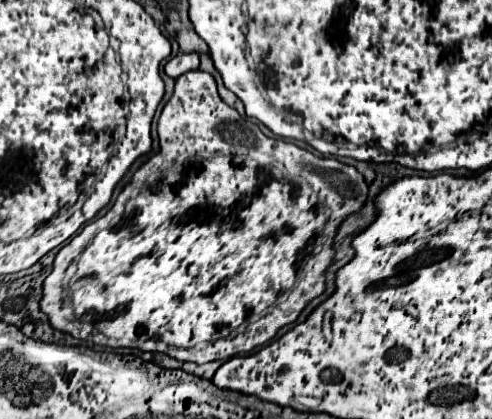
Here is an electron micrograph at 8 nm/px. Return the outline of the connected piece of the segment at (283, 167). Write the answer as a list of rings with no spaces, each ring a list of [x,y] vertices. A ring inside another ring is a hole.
[[[200,70],[186,72],[176,80],[174,94],[164,104],[158,120],[158,140],[158,154],[142,162],[108,214],[90,222],[58,252],[54,268],[42,284],[40,310],[48,316],[52,328],[76,336],[80,328],[72,332],[72,320],[80,320],[80,336],[104,338],[102,342],[112,342],[114,348],[163,352],[194,364],[248,354],[256,346],[272,340],[282,326],[296,322],[302,310],[314,298],[322,296],[326,290],[324,274],[332,260],[338,258],[338,252],[332,250],[336,230],[344,218],[362,210],[368,198],[368,184],[356,168],[336,158],[322,158],[292,142],[264,136],[254,122],[244,120],[234,108],[222,102],[214,78]],[[326,226],[330,228],[326,236],[320,236],[322,244],[314,244],[312,252],[308,252],[308,242]],[[76,256],[78,268],[66,284],[72,292],[70,308],[62,292],[62,278],[64,268]],[[274,306],[276,310],[264,316]],[[66,310],[76,318],[66,316]]]

